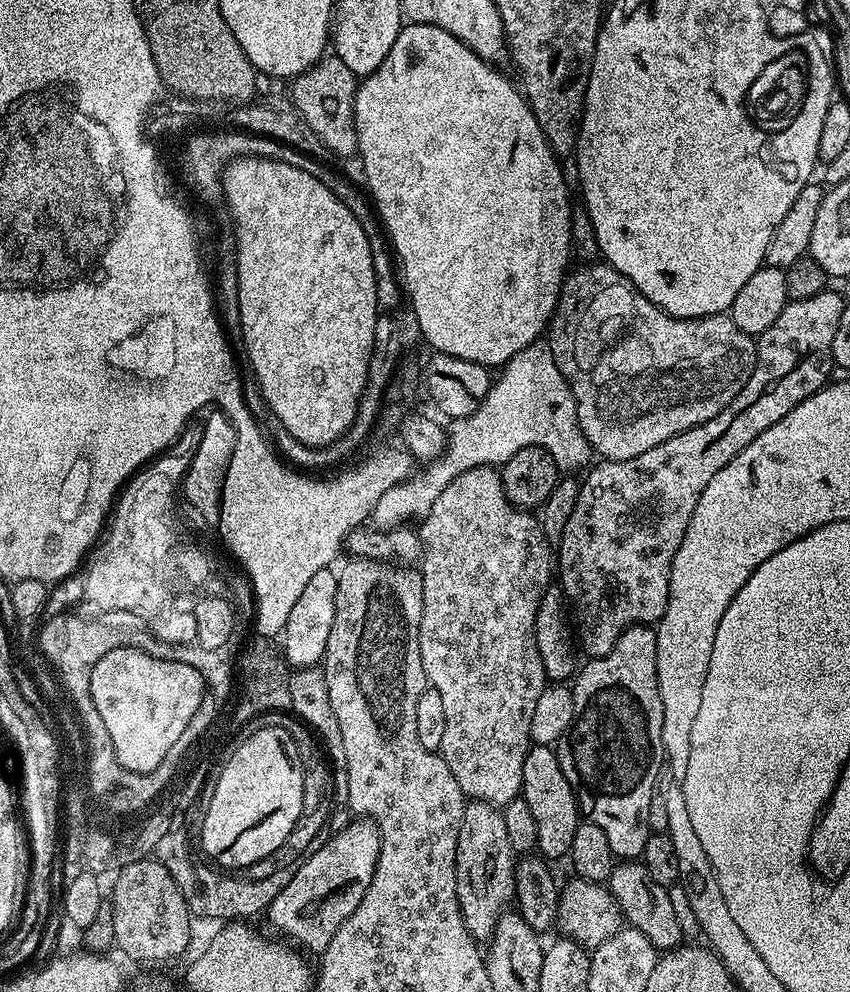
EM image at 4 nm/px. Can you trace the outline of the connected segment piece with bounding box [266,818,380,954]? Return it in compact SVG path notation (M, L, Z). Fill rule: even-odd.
M356 818L353 824L346 825L341 832L333 831L318 854L311 855L302 863L298 874L269 905L266 917L272 923L273 930L281 932L285 941L299 946L305 953L323 953L342 922L346 922L346 918L358 910L374 878L379 853L380 831L367 818Z

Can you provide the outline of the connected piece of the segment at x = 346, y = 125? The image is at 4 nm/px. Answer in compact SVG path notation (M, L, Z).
M335 54L321 58L314 66L310 66L301 76L291 81L292 99L290 104L296 109L306 125L321 140L325 149L336 156L357 155L358 134L354 122L354 102L358 78Z

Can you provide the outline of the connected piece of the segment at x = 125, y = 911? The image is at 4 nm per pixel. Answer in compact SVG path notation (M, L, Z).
M136 864L121 876L115 873L112 880L110 903L114 914L115 947L121 948L132 960L160 968L176 960L192 940L189 908L181 904L172 880L156 864Z

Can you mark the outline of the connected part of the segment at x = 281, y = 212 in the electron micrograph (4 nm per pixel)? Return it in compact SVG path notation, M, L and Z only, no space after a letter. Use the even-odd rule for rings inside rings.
M241 158L229 163L223 172L223 199L228 202L232 211L230 221L237 234L237 268L238 268L238 302L241 312L241 334L243 336L242 348L248 351L248 364L260 383L260 392L273 412L275 423L283 422L300 436L307 444L324 444L332 440L348 420L352 420L352 408L356 408L354 398L360 396L362 383L362 366L368 364L368 343L373 340L373 327L375 316L378 315L376 307L376 287L374 276L369 270L367 249L368 239L362 230L362 222L354 218L350 206L334 195L314 174L306 174L298 170L298 166L290 166L286 162L277 160L262 160L259 158Z

